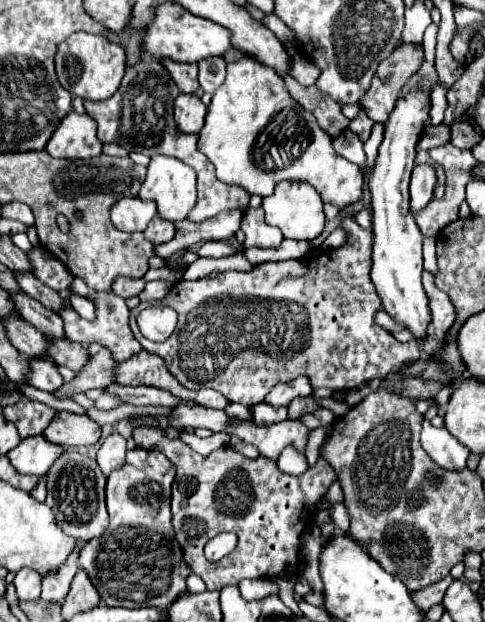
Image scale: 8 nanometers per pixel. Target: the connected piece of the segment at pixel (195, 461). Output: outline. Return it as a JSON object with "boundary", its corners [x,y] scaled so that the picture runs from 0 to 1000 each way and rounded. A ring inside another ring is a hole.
{"boundary":[[[289,685],[276,691],[276,707],[301,720],[301,723],[330,723],[351,736],[351,743],[363,749],[363,772],[355,785],[355,842],[363,855],[363,868],[379,884],[379,900],[392,907],[396,920],[408,923],[429,949],[458,949],[466,942],[487,942],[503,929],[569,929],[586,923],[610,920],[619,907],[619,887],[623,887],[623,859],[639,846],[643,823],[656,820],[656,810],[685,775],[697,772],[689,752],[660,733],[647,749],[639,749],[619,765],[594,765],[586,759],[573,759],[569,743],[548,740],[544,733],[528,740],[511,740],[495,727],[462,717],[441,723],[429,733],[404,730],[392,717],[384,717],[375,707],[346,707],[334,704],[334,691]],[[445,855],[482,855],[491,862],[491,878],[454,904],[429,904],[416,891],[421,875],[433,868],[433,862],[445,862]]]}

